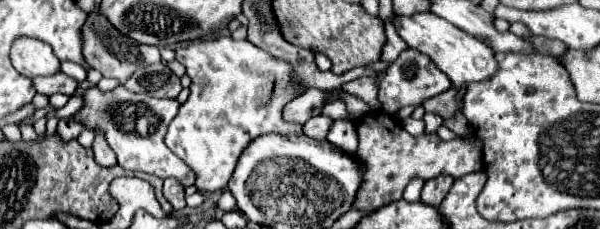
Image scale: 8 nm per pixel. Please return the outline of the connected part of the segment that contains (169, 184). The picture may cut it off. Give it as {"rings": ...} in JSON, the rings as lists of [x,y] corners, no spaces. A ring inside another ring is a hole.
{"rings":[[[174,178],[164,180],[163,195],[175,211],[183,209],[187,205],[185,188]]]}

